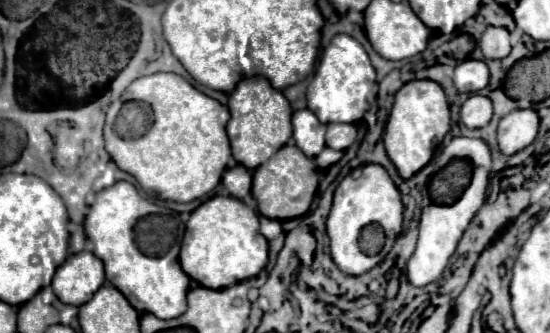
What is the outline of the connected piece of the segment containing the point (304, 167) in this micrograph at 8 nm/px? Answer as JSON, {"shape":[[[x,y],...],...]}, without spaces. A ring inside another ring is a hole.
{"shape":[[[286,144],[284,148],[280,148],[268,162],[264,162],[264,166],[258,166],[254,172],[252,196],[258,202],[258,212],[266,218],[290,220],[290,218],[304,216],[314,200],[316,190],[318,190],[316,164],[312,158],[302,154],[294,144]],[[266,164],[282,164],[282,166],[278,168],[278,166],[266,166]]]}

